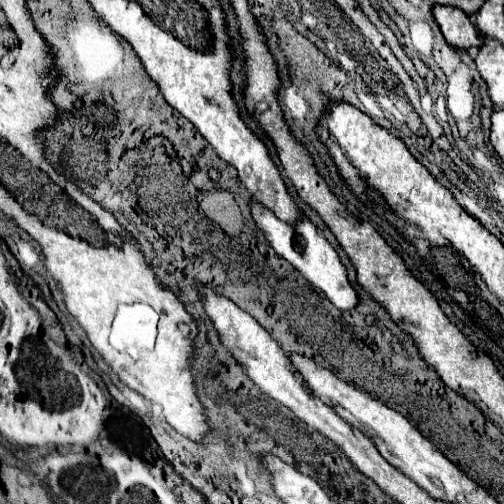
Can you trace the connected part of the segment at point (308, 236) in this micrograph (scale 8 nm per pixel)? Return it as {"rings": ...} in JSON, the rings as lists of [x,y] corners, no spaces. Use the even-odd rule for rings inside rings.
{"rings":[[[256,200],[250,202],[250,214],[252,214],[252,220],[254,220],[256,228],[270,242],[270,246],[274,248],[274,252],[278,256],[286,258],[310,284],[314,284],[318,290],[322,290],[336,308],[340,308],[340,310],[352,310],[358,304],[356,290],[348,282],[344,264],[340,262],[336,250],[328,244],[328,240],[324,236],[318,234],[318,230],[314,228],[314,224],[310,220],[302,218],[302,220],[296,220],[294,224],[282,222],[282,220],[278,220],[274,216],[274,212],[270,212],[268,208],[264,208],[264,204],[260,204]]]}

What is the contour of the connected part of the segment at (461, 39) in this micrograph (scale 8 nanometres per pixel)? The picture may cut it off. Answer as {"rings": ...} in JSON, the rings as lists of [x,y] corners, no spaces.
{"rings":[[[436,4],[432,8],[432,14],[440,26],[442,36],[446,38],[446,42],[452,48],[468,50],[474,46],[482,46],[482,42],[484,42],[482,34],[478,32],[478,28],[470,22],[470,18],[462,10],[458,10],[454,6],[438,6]]]}

